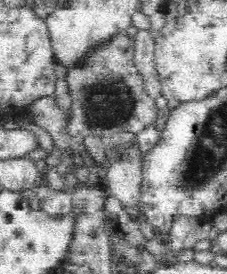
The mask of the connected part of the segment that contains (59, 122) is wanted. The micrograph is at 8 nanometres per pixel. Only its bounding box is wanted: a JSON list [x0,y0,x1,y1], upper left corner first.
[28,95,71,153]

